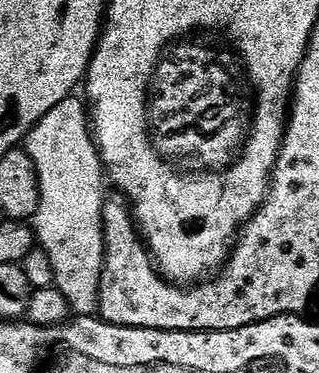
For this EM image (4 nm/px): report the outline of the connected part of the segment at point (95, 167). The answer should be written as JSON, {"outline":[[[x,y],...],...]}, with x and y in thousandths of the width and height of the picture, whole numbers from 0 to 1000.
{"outline":[[[241,257],[201,263],[122,332],[103,338],[103,351],[78,373],[75,399],[91,405],[97,429],[122,472],[116,571],[97,587],[113,646],[125,668],[160,686],[160,718],[172,729],[166,764],[210,804],[219,834],[241,847],[292,847],[307,839],[310,761],[329,705],[329,603],[323,568],[335,523],[335,469],[317,442],[317,416],[304,408],[304,383],[285,346],[285,306],[270,276]]]}

